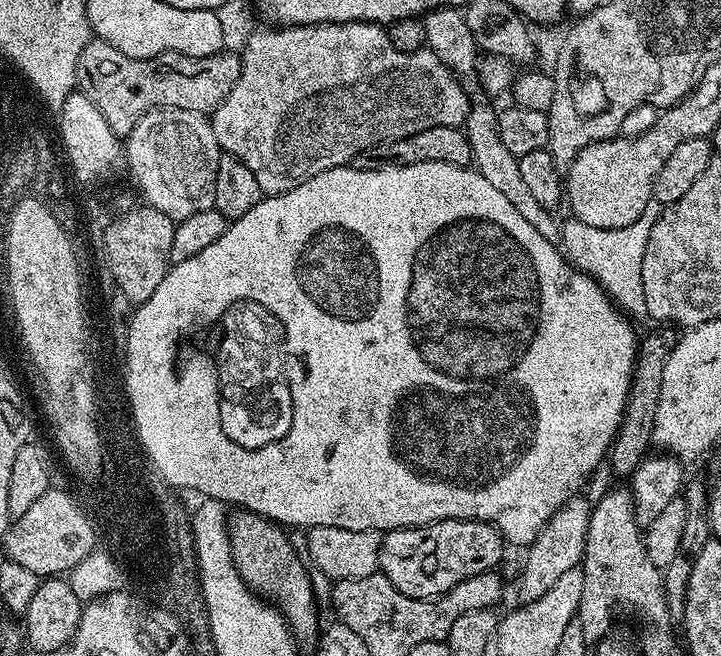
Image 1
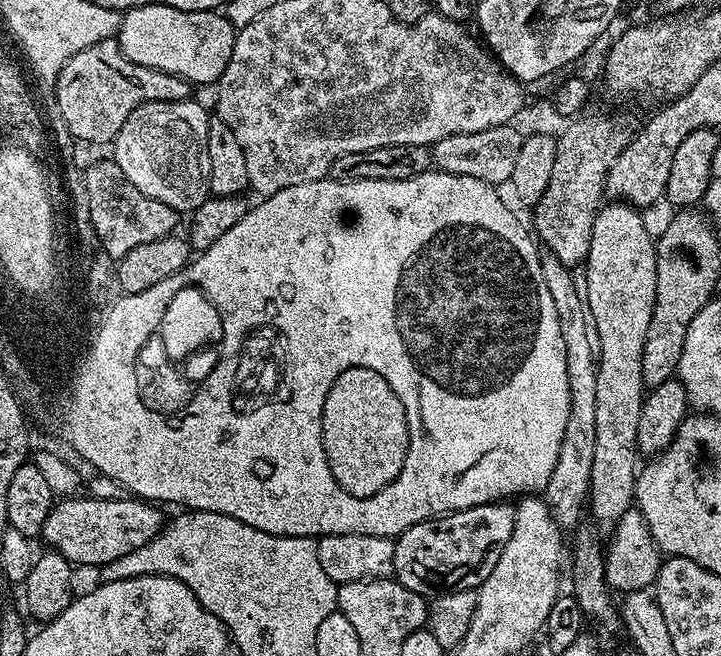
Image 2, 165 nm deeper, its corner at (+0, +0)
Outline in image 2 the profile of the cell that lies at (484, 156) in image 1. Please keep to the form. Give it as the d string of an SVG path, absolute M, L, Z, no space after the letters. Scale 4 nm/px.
M545 251L540 257L542 278L546 282L546 290L550 290L550 298L554 298L554 310L558 310L558 326L562 326L562 342L566 342L566 374L570 382L570 416L566 418L566 434L558 450L558 462L554 464L554 474L550 474L550 482L546 489L546 503L552 509L552 517L561 529L572 530L581 523L580 507L589 503L590 466L594 466L594 401L596 387L596 357L594 336L590 331L590 320L586 315L586 301L578 287L578 280L572 277L569 265L563 264L555 254Z

